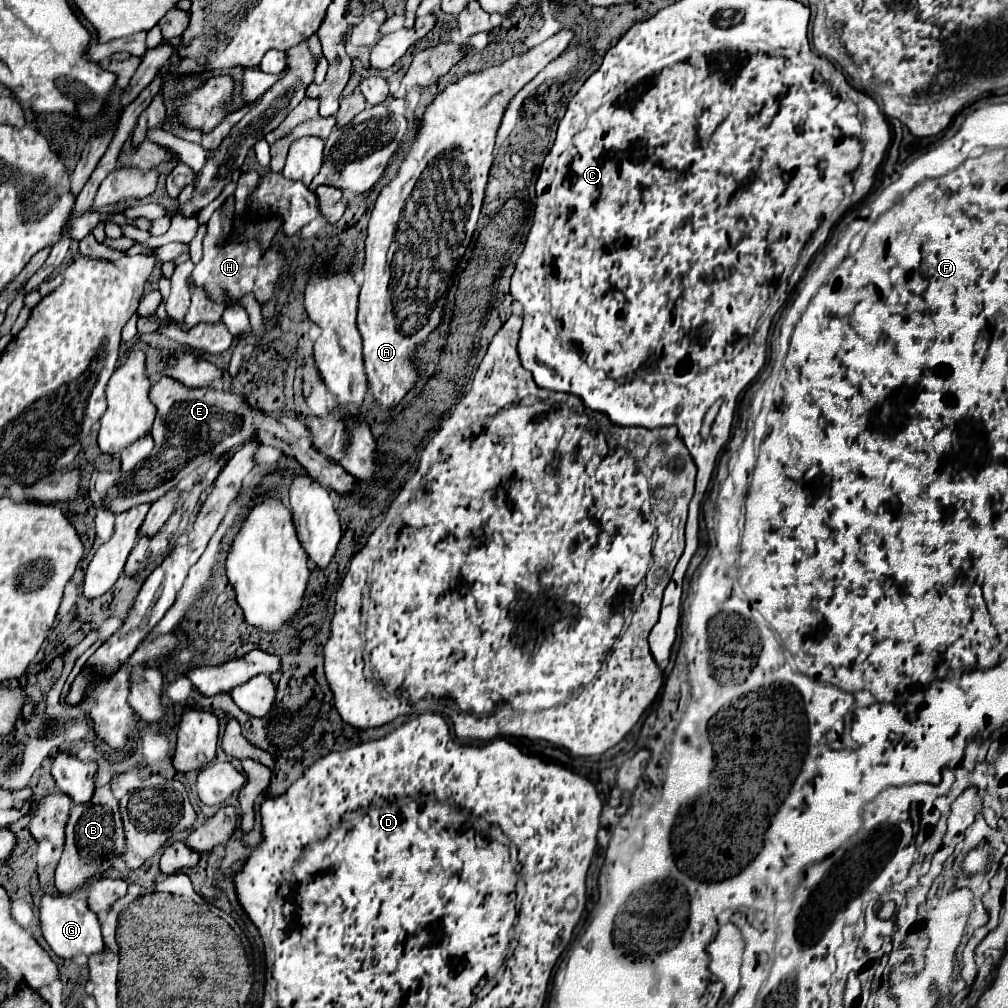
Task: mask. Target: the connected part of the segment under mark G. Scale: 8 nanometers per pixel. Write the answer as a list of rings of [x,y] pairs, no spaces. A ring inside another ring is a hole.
[[[44,895],[42,905],[40,905],[40,923],[44,931],[44,939],[52,947],[52,951],[58,957],[72,959],[76,955],[94,955],[98,951],[104,951],[104,939],[102,939],[102,929],[100,929],[100,917],[86,907],[86,899],[82,895]]]

